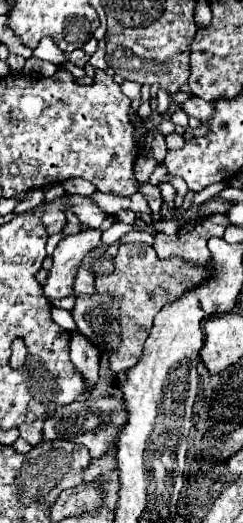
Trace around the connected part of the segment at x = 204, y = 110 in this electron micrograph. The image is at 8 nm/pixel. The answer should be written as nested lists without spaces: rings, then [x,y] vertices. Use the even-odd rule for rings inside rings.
[[[190,97],[186,103],[184,103],[184,111],[190,115],[190,117],[196,117],[200,119],[200,127],[196,133],[206,133],[210,131],[210,115],[214,115],[214,103],[212,101],[204,101],[204,99],[198,99],[198,97]]]

